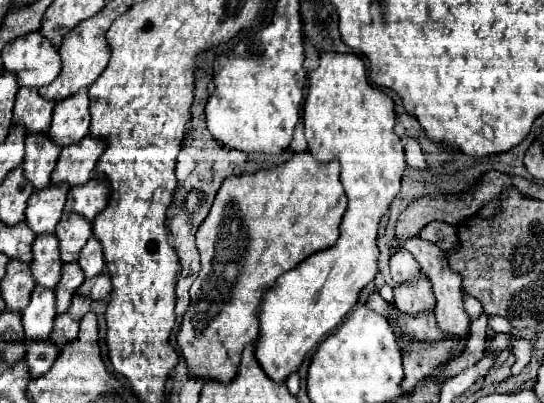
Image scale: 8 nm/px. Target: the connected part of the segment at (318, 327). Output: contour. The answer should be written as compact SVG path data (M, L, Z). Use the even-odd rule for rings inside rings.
M320 54L320 66L310 74L308 98L304 104L304 134L308 138L308 150L320 164L332 160L340 162L340 182L348 198L348 208L342 218L340 238L336 240L336 244L332 248L326 248L324 252L312 254L310 258L300 262L298 268L282 274L276 284L262 296L258 308L260 330L254 344L254 354L260 368L274 382L284 382L292 372L300 368L306 354L342 322L342 318L358 302L360 292L374 280L378 272L378 224L380 218L388 212L396 194L400 192L400 180L406 170L404 146L400 142L400 136L394 132L394 126L394 102L378 88L368 86L362 58L358 58L356 54Z

